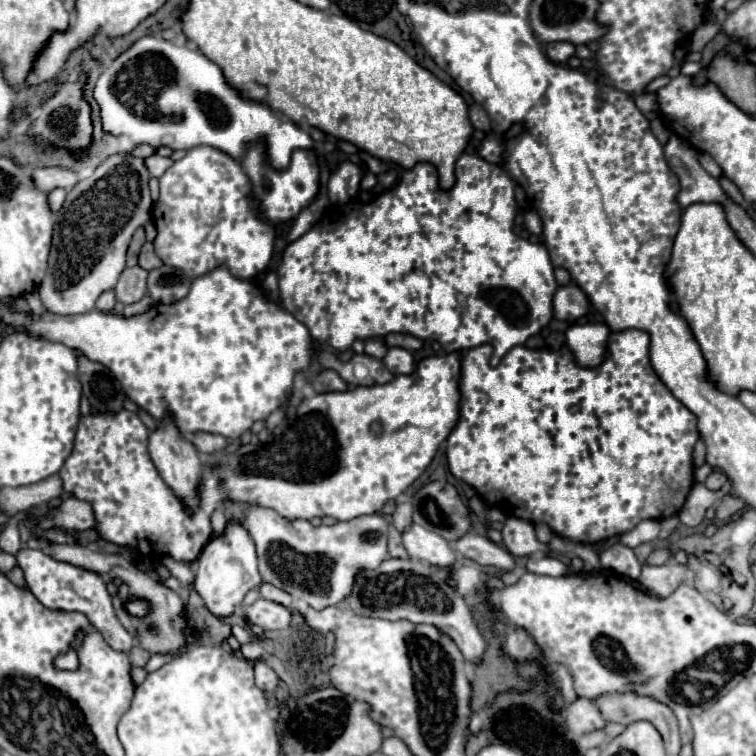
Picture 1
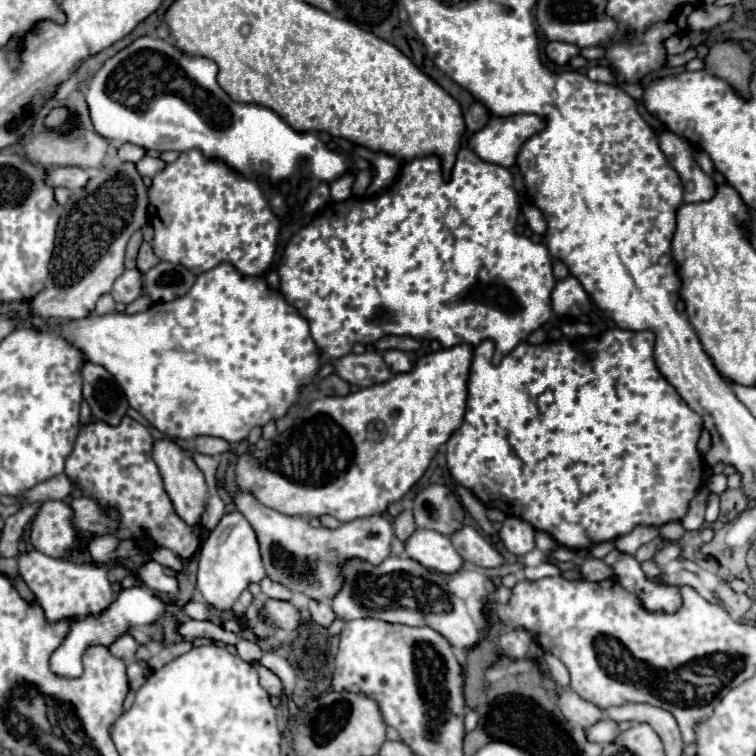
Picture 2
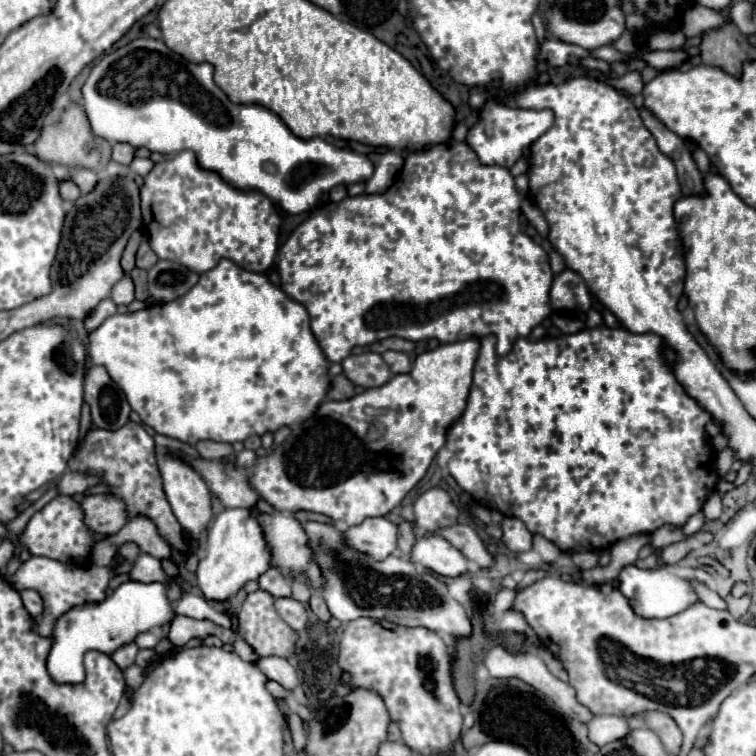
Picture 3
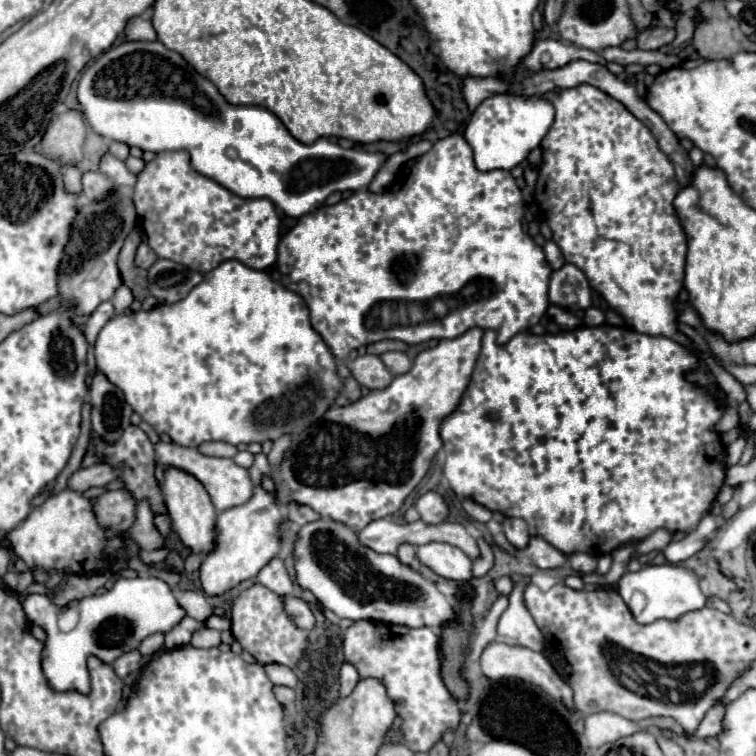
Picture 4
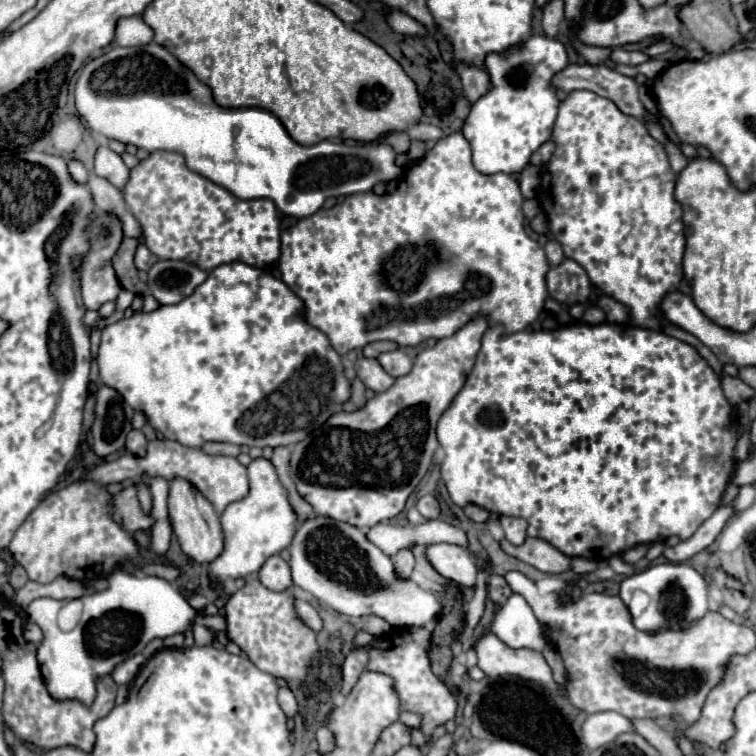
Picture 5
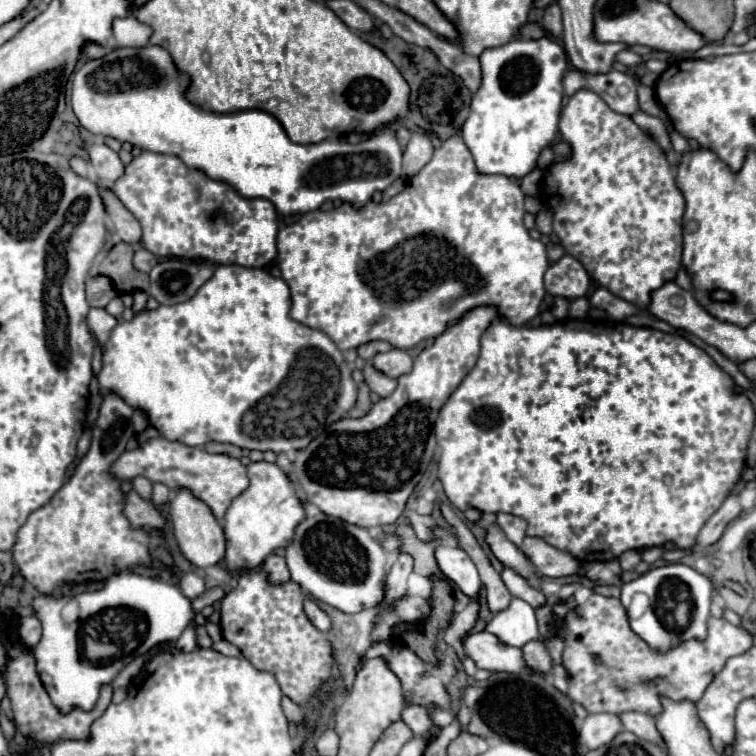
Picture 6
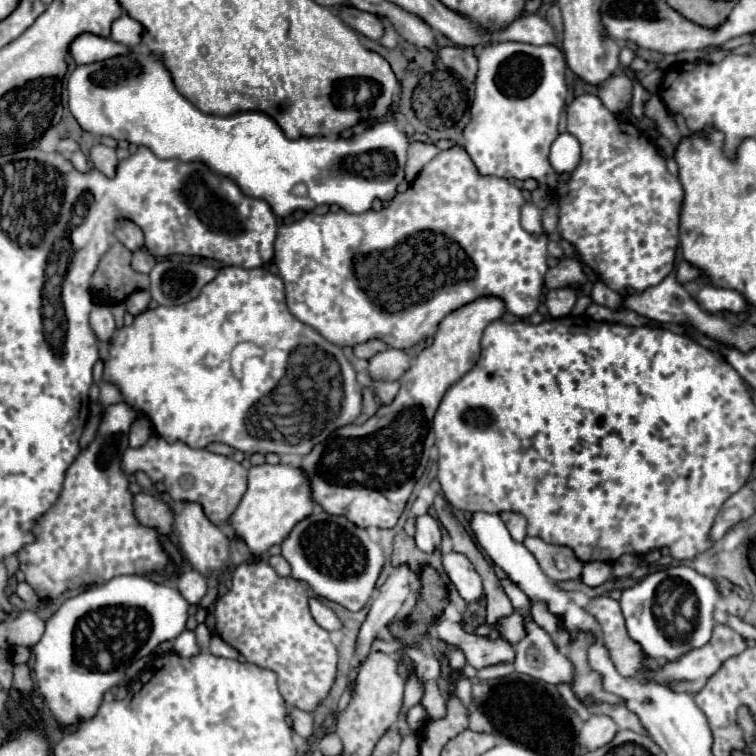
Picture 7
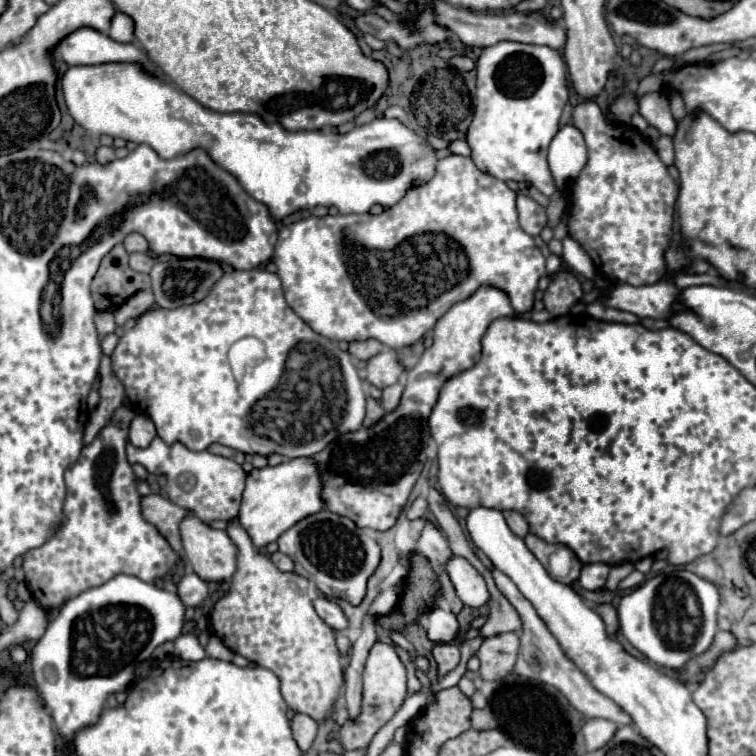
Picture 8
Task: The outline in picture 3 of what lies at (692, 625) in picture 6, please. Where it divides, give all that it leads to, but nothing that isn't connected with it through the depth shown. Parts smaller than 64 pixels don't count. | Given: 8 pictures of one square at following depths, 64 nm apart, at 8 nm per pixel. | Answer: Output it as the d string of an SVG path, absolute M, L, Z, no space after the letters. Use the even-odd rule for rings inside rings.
M626 566L618 576L618 588L620 592L630 600L634 612L640 618L658 618L658 616L674 616L696 604L698 592L694 588L692 580L686 580L682 576L676 576L668 572L664 566L658 566L654 570L640 570L636 566Z

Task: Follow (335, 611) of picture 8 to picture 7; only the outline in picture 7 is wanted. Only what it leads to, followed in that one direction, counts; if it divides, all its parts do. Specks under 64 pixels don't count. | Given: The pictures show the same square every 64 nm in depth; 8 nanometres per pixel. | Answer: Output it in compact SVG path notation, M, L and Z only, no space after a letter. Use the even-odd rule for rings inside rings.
M310 598L310 612L314 616L314 620L326 628L326 630L342 630L342 620L336 616L336 612L332 608L328 608L320 598Z

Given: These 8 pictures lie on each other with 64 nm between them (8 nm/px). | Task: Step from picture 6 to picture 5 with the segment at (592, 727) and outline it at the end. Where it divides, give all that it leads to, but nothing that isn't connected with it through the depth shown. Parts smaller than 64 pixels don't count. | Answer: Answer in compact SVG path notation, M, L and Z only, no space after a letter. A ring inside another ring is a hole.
M598 712L598 714L590 714L584 720L582 742L590 750L596 750L596 748L616 740L616 736L630 732L630 730L632 728L628 728L628 718L620 716L618 712Z

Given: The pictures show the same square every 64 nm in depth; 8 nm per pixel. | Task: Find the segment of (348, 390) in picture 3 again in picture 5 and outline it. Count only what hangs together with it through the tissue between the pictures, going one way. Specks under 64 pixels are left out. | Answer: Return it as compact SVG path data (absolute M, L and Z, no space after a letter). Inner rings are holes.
M356 378L352 382L352 398L348 400L348 404L344 404L344 410L346 412L356 412L366 404L366 400L368 400L366 398L366 386Z

